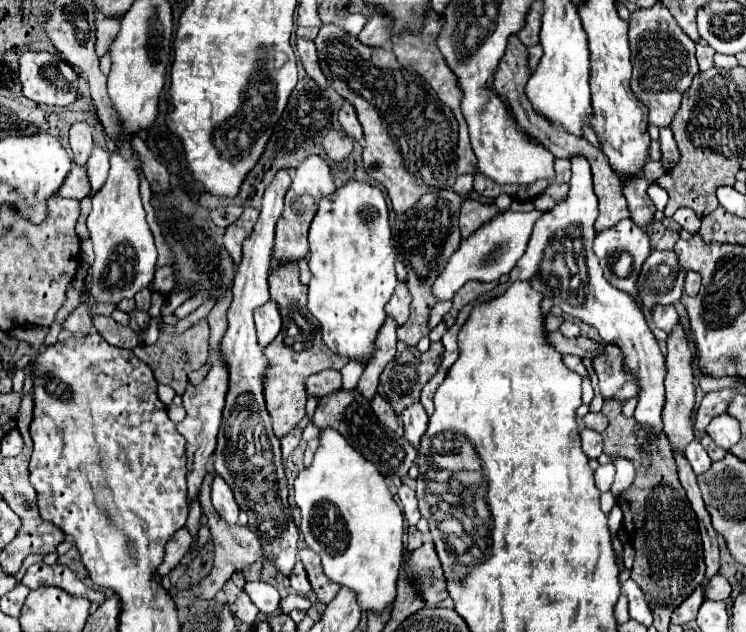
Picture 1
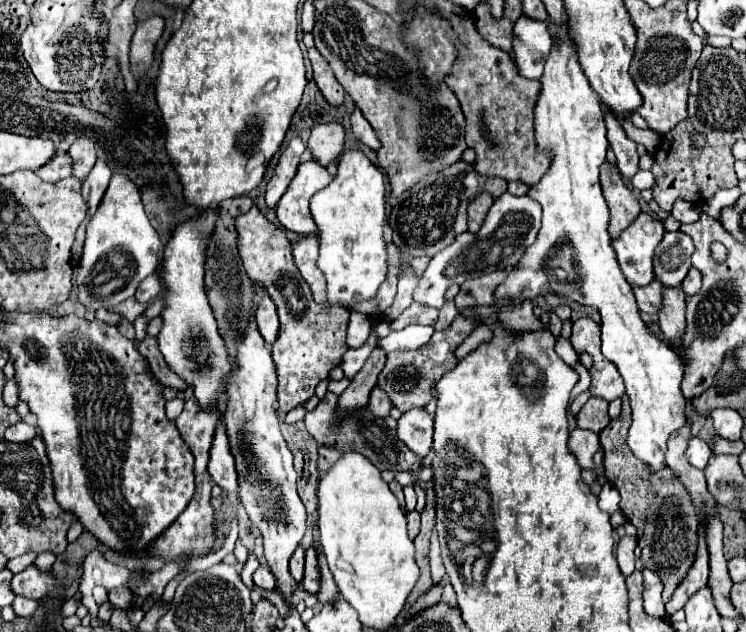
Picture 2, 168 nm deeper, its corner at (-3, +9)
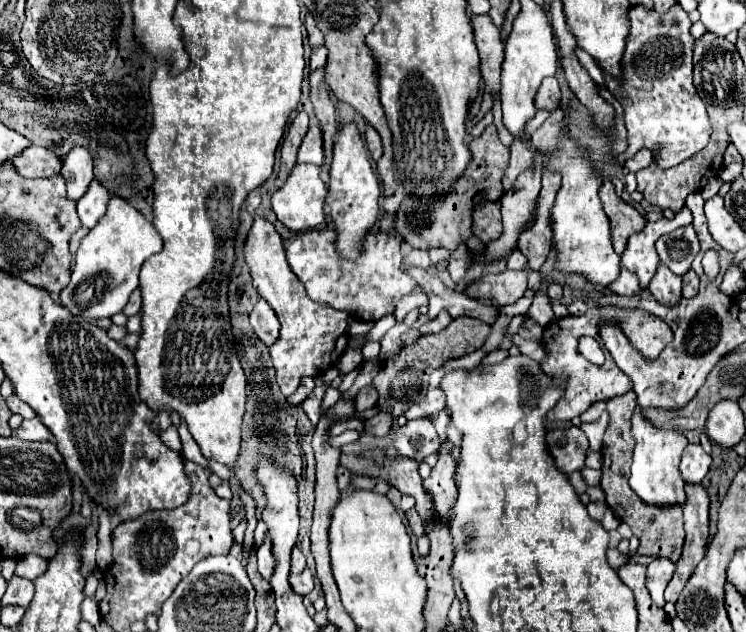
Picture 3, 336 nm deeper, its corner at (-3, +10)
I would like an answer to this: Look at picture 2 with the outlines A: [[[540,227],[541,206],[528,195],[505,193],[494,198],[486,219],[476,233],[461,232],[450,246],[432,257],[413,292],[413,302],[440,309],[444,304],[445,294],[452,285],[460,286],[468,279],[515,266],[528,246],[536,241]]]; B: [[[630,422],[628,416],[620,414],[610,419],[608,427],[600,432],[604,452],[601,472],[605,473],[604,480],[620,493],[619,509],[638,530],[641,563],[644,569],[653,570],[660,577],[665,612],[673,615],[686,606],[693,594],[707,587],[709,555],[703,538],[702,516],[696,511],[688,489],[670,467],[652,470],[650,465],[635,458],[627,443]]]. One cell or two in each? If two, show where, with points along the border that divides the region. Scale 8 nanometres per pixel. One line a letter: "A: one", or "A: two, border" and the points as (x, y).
A: one
B: two, border (701, 523), (698, 529), (698, 548), (695, 553), (695, 560), (665, 605)

